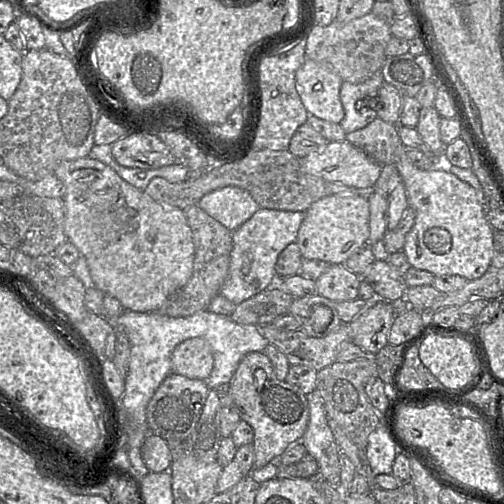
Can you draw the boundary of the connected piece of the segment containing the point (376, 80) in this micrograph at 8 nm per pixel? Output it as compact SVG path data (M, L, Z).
M378 70L368 80L360 84L343 81L340 99L345 117L340 124L347 134L366 127L378 117L376 102L383 83L382 70Z

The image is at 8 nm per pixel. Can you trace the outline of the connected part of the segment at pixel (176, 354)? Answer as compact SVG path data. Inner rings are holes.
M199 337L178 344L171 356L172 373L207 382L213 366L213 352L206 340Z

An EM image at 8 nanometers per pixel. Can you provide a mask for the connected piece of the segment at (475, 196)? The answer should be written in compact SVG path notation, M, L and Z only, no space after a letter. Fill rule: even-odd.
M404 145L396 148L394 164L405 184L409 204L416 211L415 223L406 236L403 249L408 261L412 267L429 271L435 276L459 275L468 281L480 278L491 266L495 231L485 215L483 190L476 190L460 180L447 166L436 166L431 170L418 169L407 156L407 149Z

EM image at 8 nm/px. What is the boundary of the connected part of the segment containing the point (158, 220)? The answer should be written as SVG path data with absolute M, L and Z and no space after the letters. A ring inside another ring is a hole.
M88 157L60 162L54 170L54 175L62 181L65 186L63 197L65 204L64 233L67 241L74 244L80 254L86 258L90 276L97 289L104 295L111 295L122 305L124 311L135 311L140 313L156 312L169 297L183 288L190 280L193 273L195 259L193 234L188 225L184 210L174 207L166 207L153 200L144 191L139 190L123 180L111 167L104 163Z

